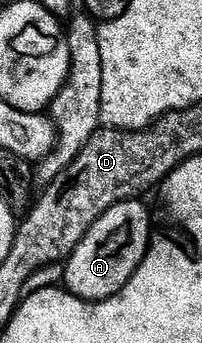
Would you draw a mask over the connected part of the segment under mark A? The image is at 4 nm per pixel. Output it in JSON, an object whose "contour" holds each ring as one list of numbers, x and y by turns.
{"contour":[[141,200,116,202,69,255,65,266,64,289,87,302,101,302,113,298,131,280,149,250,151,233,151,210]]}

